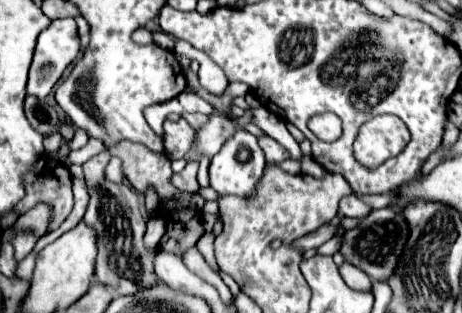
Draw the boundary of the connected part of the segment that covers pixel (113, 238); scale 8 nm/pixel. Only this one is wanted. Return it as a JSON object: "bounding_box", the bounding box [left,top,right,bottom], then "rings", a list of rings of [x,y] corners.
{"bounding_box":[82,150,158,296],"rings":[[[104,150],[82,166],[88,196],[90,196],[84,222],[98,232],[96,280],[108,286],[114,292],[114,296],[128,296],[128,294],[136,294],[138,290],[152,288],[154,284],[158,284],[158,278],[154,274],[154,258],[158,254],[158,248],[148,250],[144,246],[146,218],[140,210],[136,190],[122,182],[116,184],[116,182],[106,180],[104,170],[110,158],[112,158],[110,152]]]}

